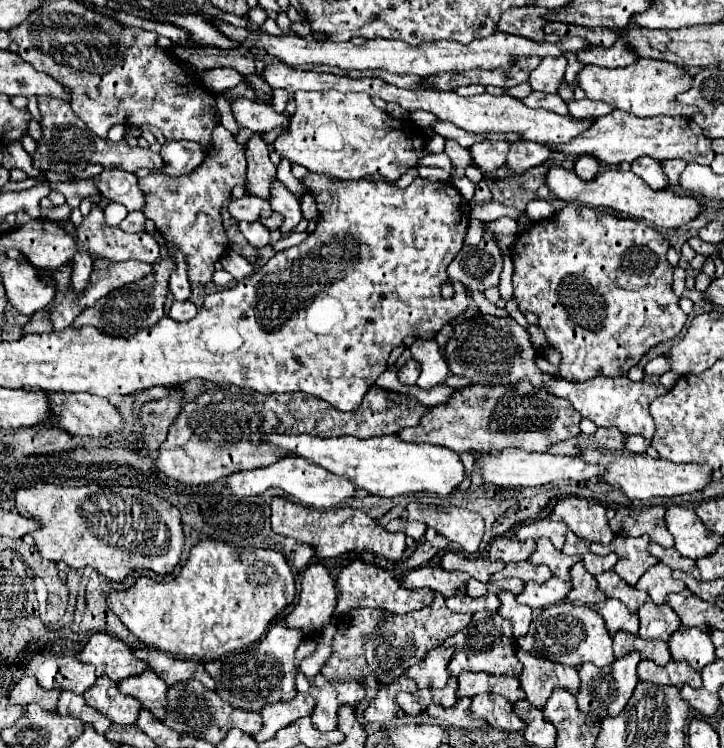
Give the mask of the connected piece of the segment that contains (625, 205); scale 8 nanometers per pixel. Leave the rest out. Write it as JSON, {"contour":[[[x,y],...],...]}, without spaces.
{"contour":[[[551,166],[545,174],[545,186],[563,202],[577,202],[591,208],[599,208],[599,206],[613,208],[629,218],[653,222],[659,228],[679,228],[687,224],[689,220],[693,220],[701,210],[701,202],[697,198],[675,194],[671,188],[651,190],[647,188],[647,184],[643,184],[643,180],[639,180],[639,176],[635,176],[633,172],[623,172],[623,170],[607,170],[607,172],[597,174],[595,180],[585,182],[573,170]]]}

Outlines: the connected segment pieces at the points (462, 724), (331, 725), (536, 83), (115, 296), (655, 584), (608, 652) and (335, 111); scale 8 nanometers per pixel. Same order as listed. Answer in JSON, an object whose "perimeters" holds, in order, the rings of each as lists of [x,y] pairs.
{"perimeters":[[[[460,698],[451,708],[444,708],[441,705],[431,703],[427,708],[427,714],[430,717],[440,719],[449,723],[454,727],[464,729],[478,729],[486,725],[487,722],[480,719],[475,719],[470,712],[471,700],[469,698]]],[[[297,674],[297,690],[315,698],[315,710],[311,714],[311,722],[317,730],[327,732],[337,728],[337,710],[343,704],[355,706],[359,700],[365,698],[365,690],[359,682],[311,682],[303,674]]],[[[549,56],[547,60],[541,60],[541,64],[529,76],[531,88],[547,94],[557,94],[559,86],[563,84],[565,68],[567,68],[567,60],[563,56],[561,58]]],[[[159,258],[155,262],[155,276],[147,276],[147,280],[139,280],[139,284],[127,284],[127,286],[117,288],[115,292],[109,292],[107,296],[99,298],[91,308],[85,308],[75,318],[73,328],[95,326],[109,336],[131,336],[137,330],[155,326],[165,316],[163,304],[165,304],[165,296],[167,296],[167,280],[175,268],[177,268],[177,264],[173,260]]],[[[659,562],[659,564],[651,566],[651,568],[639,578],[637,588],[639,588],[639,590],[645,590],[655,604],[663,604],[665,598],[667,598],[667,594],[685,590],[685,584],[683,584],[681,580],[675,580],[675,578],[671,576],[671,568]]],[[[559,602],[549,608],[543,608],[531,622],[529,632],[521,638],[517,638],[517,646],[523,652],[531,652],[537,658],[561,662],[567,666],[579,666],[583,662],[591,662],[595,666],[607,666],[611,660],[615,660],[613,648],[611,648],[611,636],[603,624],[603,618],[587,608],[587,606],[575,606],[571,602]]],[[[297,92],[295,94],[295,102],[297,102],[297,112],[291,120],[291,126],[289,126],[289,132],[281,134],[273,146],[275,146],[275,152],[281,156],[281,158],[287,158],[291,164],[301,164],[305,166],[309,172],[315,172],[315,174],[327,174],[327,176],[335,176],[335,178],[341,178],[341,180],[361,180],[365,178],[367,174],[381,174],[385,176],[387,180],[395,180],[399,178],[401,174],[405,174],[409,168],[413,168],[417,164],[417,158],[425,156],[423,148],[427,144],[427,138],[425,138],[425,132],[423,128],[415,126],[411,120],[395,120],[391,118],[387,112],[379,110],[373,102],[371,102],[371,96],[367,96],[365,92],[355,92],[355,94],[341,94],[341,92]]]]}

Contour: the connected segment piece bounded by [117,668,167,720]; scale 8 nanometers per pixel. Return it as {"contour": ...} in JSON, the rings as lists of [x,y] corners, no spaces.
{"contour":[[[151,668],[139,676],[129,676],[117,682],[117,688],[137,698],[143,708],[147,708],[157,720],[163,720],[163,700],[167,696],[167,684],[159,680],[159,676],[155,676]]]}

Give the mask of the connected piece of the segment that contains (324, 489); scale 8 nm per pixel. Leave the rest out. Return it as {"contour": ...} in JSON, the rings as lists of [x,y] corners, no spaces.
{"contour":[[[287,456],[265,468],[241,470],[241,472],[227,476],[227,490],[239,498],[263,494],[267,488],[281,488],[287,494],[295,496],[297,502],[301,502],[305,506],[313,506],[313,508],[331,508],[331,506],[337,506],[341,500],[357,494],[357,490],[353,488],[353,484],[349,480],[343,480],[341,476],[331,476],[331,472],[327,472],[315,464],[307,464],[307,460],[297,458],[297,456]]]}

